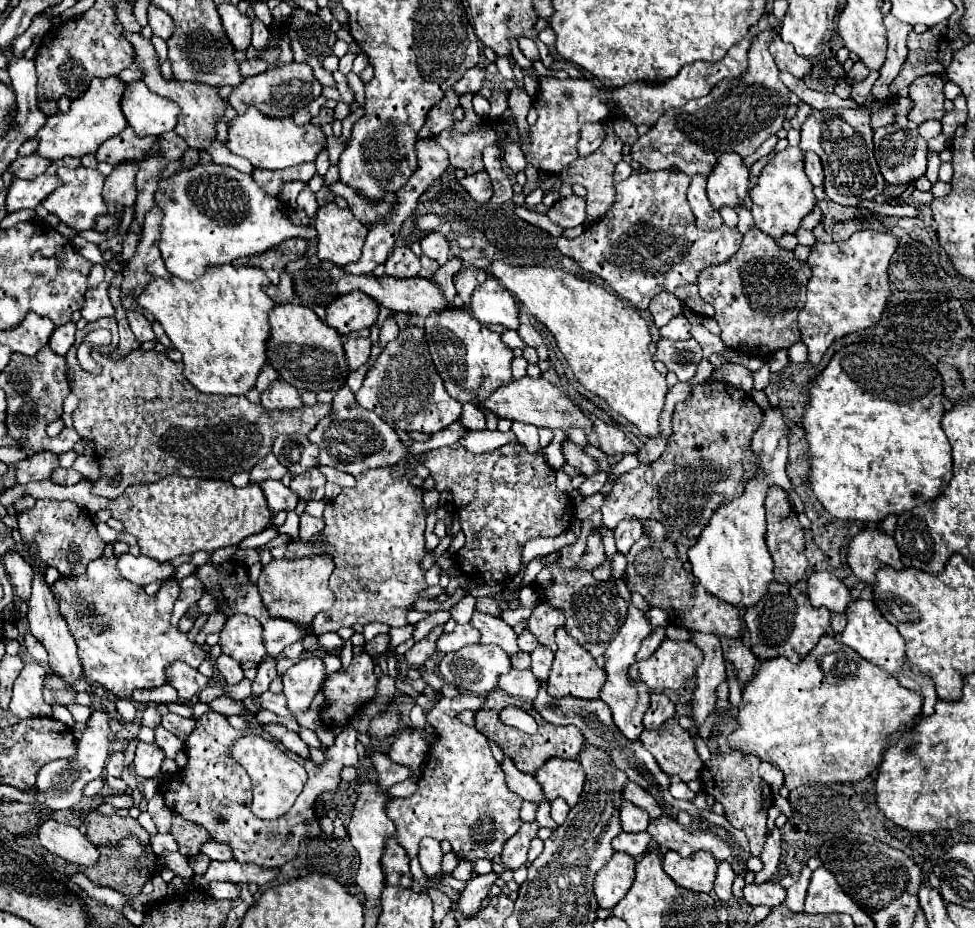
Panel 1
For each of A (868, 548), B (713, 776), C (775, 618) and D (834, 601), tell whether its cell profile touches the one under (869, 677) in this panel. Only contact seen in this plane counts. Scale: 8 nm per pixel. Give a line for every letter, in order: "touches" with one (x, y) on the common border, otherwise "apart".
A: apart
B: touches (739, 750)
C: touches (791, 659)
D: apart

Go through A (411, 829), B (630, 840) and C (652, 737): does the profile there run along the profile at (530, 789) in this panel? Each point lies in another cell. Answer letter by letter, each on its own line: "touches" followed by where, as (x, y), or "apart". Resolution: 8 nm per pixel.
A: touches (508, 786)
B: apart
C: apart

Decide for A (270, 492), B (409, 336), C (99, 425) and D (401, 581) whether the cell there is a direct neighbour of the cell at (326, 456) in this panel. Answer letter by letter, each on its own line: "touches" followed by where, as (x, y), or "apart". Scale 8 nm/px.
A: apart
B: touches (377, 415)
C: touches (320, 420)
D: touches (374, 468)

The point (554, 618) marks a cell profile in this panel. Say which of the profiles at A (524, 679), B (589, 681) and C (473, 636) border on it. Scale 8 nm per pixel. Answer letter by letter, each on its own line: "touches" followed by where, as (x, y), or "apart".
A: apart
B: touches (555, 638)
C: apart

